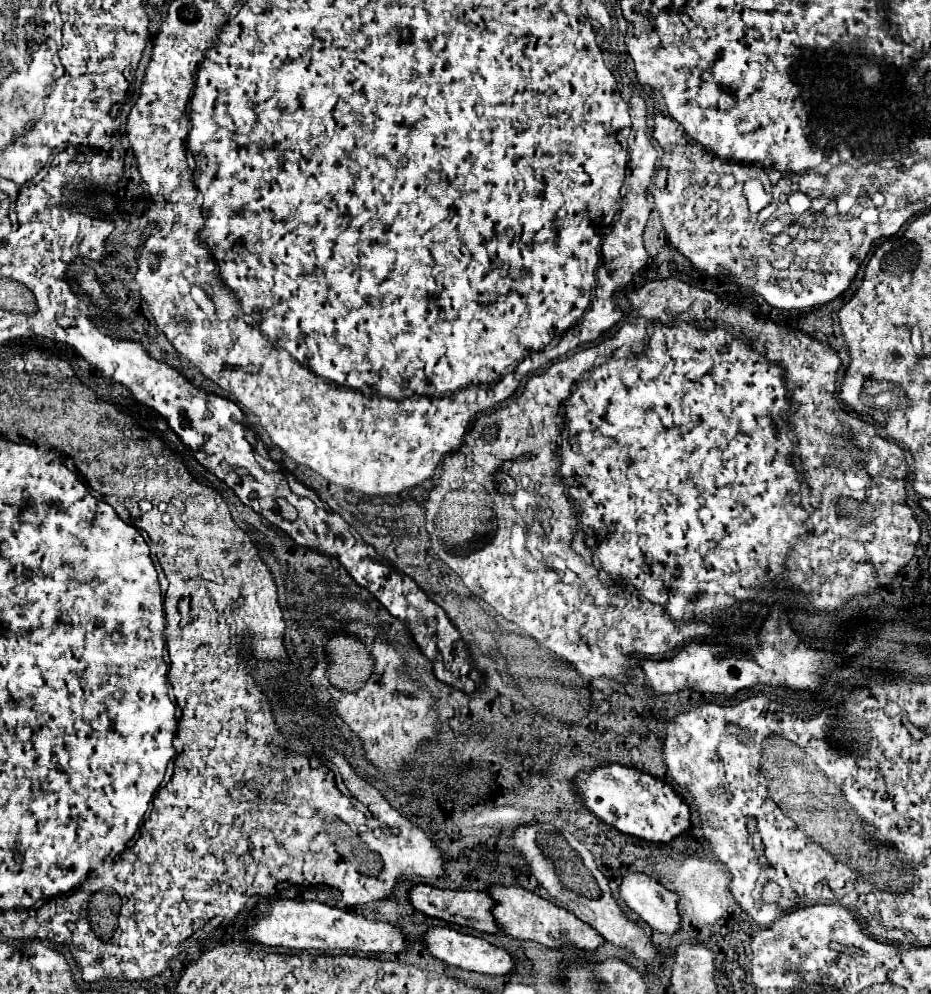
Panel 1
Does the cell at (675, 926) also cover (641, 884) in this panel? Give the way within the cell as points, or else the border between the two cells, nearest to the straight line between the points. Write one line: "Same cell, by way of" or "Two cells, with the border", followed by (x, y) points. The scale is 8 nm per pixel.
Same cell, by way of (659, 907)

